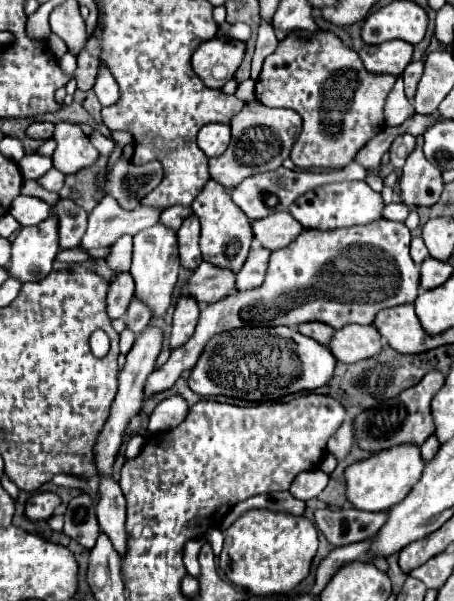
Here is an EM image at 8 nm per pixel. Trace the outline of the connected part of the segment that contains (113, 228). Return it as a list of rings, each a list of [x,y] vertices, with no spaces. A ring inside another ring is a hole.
[[[104,195],[88,217],[88,229],[86,235],[82,237],[80,247],[84,251],[110,247],[126,233],[136,235],[138,231],[156,225],[158,215],[160,209],[152,209],[152,207],[126,211],[114,201],[114,197]]]

